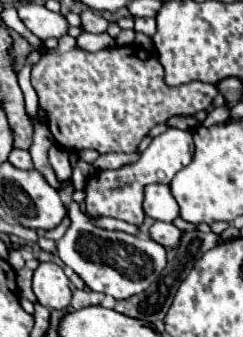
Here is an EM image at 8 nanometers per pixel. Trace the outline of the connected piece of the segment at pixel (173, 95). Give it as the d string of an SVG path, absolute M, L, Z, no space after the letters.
M64 35L60 45L48 55L42 55L32 67L32 87L38 93L40 109L46 111L48 129L52 127L50 133L54 141L68 151L96 149L98 153L134 153L138 143L154 125L164 123L172 115L194 115L204 111L216 97L216 87L202 81L168 87L164 83L164 69L160 67L160 61L152 55L146 55L146 51L136 45L116 45L90 53L76 49L70 35Z

